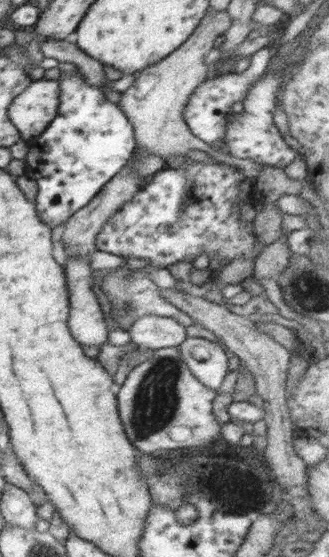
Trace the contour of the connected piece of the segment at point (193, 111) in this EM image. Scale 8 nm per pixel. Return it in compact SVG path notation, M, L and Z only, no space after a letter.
M269 46L255 51L253 54L249 67L243 73L231 71L223 73L217 77L211 76L206 79L201 85L198 85L190 95L189 101L186 103L184 109L184 120L187 122L189 129L199 139L205 143L212 144L224 137L227 127L227 122L234 114L232 105L236 101L242 101L245 97L246 91L263 75L263 73L270 70L272 66L271 53Z

